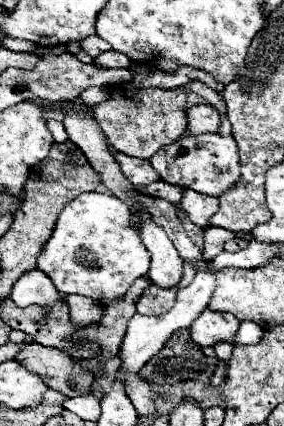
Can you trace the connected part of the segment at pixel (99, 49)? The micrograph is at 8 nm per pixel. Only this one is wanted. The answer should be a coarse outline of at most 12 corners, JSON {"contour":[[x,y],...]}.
{"contour":[[91,35],[81,41],[81,49],[93,59],[111,49],[107,41]]}

